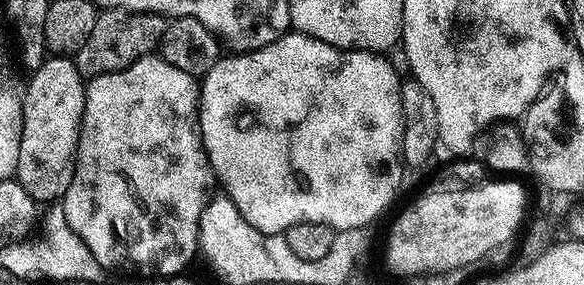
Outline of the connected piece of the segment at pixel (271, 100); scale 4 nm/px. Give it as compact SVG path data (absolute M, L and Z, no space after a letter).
M289 30L281 38L277 38L277 42L269 42L269 46L261 46L252 52L240 52L238 54L220 55L219 61L205 73L201 78L199 86L199 133L203 139L203 149L207 151L207 157L211 163L211 171L214 179L223 183L222 191L232 200L237 210L241 212L241 217L249 222L249 225L256 227L257 230L267 235L277 235L289 230L289 226L297 226L297 222L321 222L325 226L336 230L349 227L365 227L374 225L378 216L390 206L395 200L395 195L399 192L399 183L403 180L404 165L401 163L401 145L403 142L403 107L401 106L401 76L395 73L393 65L387 61L386 55L377 52L356 52L345 48L334 48L325 42L321 42L317 38L309 38L305 34Z

